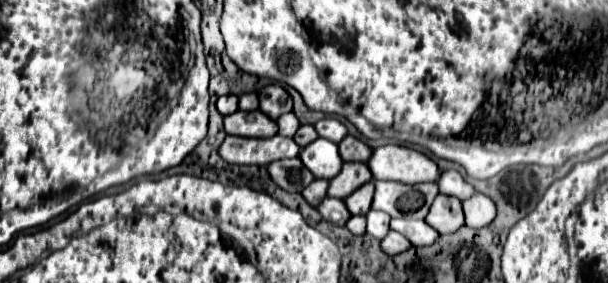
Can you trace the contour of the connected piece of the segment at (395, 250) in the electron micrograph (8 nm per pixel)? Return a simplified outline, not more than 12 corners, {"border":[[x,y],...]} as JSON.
{"border":[[390,231],[380,247],[388,255],[398,255],[410,247],[404,235]]}

